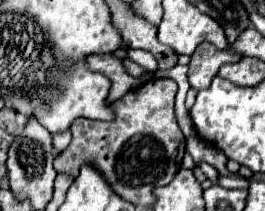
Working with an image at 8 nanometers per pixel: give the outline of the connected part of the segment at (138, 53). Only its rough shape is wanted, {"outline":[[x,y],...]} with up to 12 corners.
{"outline":[[127,49],[145,71],[157,71],[157,59],[143,49]]}

